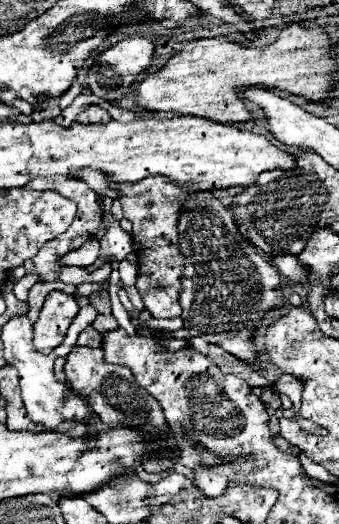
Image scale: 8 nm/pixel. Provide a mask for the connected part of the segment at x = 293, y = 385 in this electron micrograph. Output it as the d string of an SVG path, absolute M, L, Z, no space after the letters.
M283 376L281 380L277 380L277 382L273 384L273 388L275 388L277 394L290 396L295 413L300 410L303 385L301 389L301 384L299 384L299 380L297 380L295 376Z

